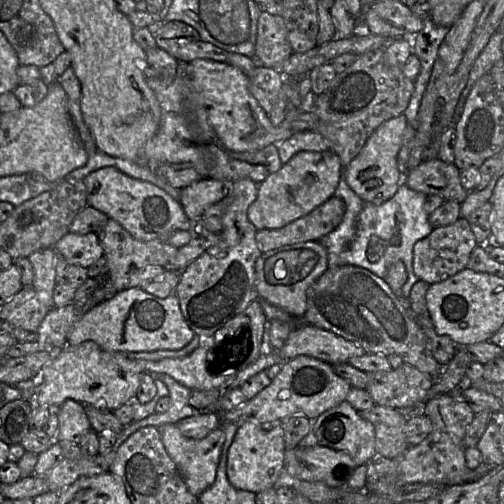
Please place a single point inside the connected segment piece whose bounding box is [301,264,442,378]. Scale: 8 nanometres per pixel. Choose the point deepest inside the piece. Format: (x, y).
(352, 302)

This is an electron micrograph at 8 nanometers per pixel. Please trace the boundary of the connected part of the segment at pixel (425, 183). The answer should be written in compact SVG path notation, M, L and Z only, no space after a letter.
M439 158L424 160L404 178L406 185L426 196L438 195L445 201L461 204L468 195L462 186L461 170L454 163L446 163Z

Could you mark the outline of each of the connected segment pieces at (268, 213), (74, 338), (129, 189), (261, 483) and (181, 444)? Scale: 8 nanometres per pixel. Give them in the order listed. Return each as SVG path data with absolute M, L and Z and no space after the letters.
M302 151L258 184L257 198L247 209L247 218L257 231L278 229L297 220L334 196L344 167L333 151Z
M131 287L84 313L69 330L67 345L93 341L99 348L108 352L154 352L179 350L193 338L194 333L188 327L174 294L160 299L140 288Z
M112 166L93 171L82 181L88 205L118 222L136 240L166 242L174 231L188 230L190 220L180 203L147 181L131 178Z
M256 422L237 424L238 428L227 455L226 471L230 484L255 494L273 488L285 467L285 441L282 424L262 425Z
M166 423L158 427L162 443L171 460L175 463L189 492L198 497L213 485L225 441L225 433L221 427L210 432L203 439L191 439L182 435L176 424Z

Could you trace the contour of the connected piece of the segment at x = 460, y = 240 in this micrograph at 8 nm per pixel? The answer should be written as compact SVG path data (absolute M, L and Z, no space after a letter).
M461 217L453 224L434 228L427 237L415 243L413 271L420 280L430 285L442 282L467 267L471 253L477 245L468 219Z

